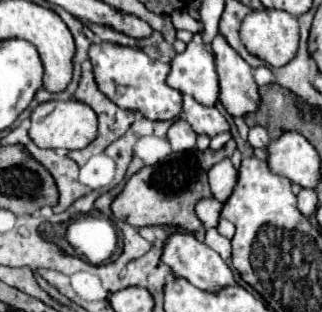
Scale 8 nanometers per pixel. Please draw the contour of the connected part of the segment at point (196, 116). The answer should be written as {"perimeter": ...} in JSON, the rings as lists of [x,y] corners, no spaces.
{"perimeter":[[[184,95],[184,119],[192,125],[192,129],[198,135],[208,135],[214,137],[218,133],[230,131],[230,123],[226,121],[226,117],[216,109],[216,107],[206,107],[202,103],[198,103],[194,97]]]}

